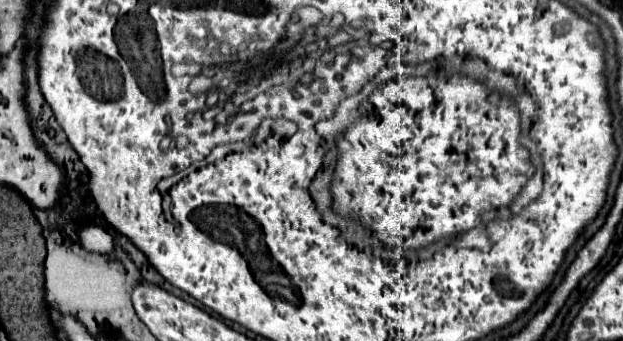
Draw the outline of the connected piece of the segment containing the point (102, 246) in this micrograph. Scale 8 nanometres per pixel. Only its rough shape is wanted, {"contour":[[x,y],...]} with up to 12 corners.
{"contour":[[83,227],[83,249],[107,255],[115,239],[103,227]]}

